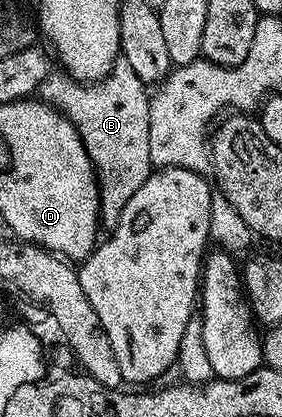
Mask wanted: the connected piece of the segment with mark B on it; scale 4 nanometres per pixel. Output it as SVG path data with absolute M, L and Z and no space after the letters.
M118 57L107 77L86 84L79 83L64 69L51 68L37 89L36 97L55 107L75 124L88 158L98 170L98 225L108 234L119 222L127 201L153 171L150 160L150 95L146 83L139 80L125 58Z

